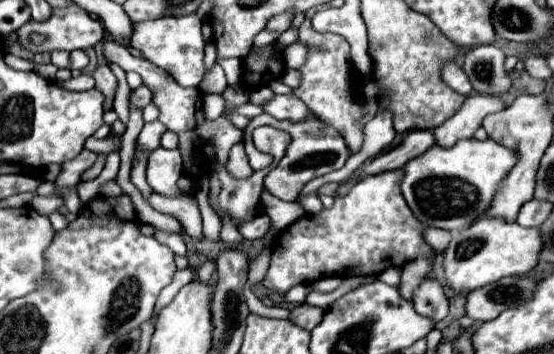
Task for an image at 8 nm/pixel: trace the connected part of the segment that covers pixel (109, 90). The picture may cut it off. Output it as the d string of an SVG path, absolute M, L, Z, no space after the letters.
M100 65L100 67L96 67L92 77L96 81L96 89L104 95L104 111L110 111L114 95L116 95L116 87L118 87L118 81L116 81L114 73L110 71L108 65Z

